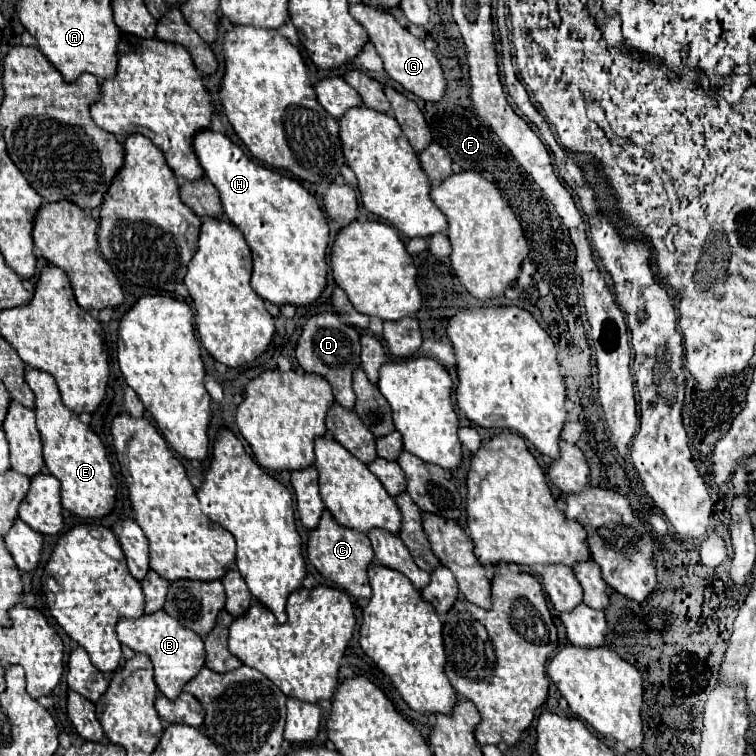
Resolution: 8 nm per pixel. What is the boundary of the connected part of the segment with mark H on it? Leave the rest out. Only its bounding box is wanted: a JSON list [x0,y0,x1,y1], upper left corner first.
[193,128,329,306]

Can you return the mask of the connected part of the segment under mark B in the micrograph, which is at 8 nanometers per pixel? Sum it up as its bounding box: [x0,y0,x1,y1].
[115,610,205,700]

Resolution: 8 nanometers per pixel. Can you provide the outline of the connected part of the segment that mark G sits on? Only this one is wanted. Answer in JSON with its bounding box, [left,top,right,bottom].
[349,4,445,102]

